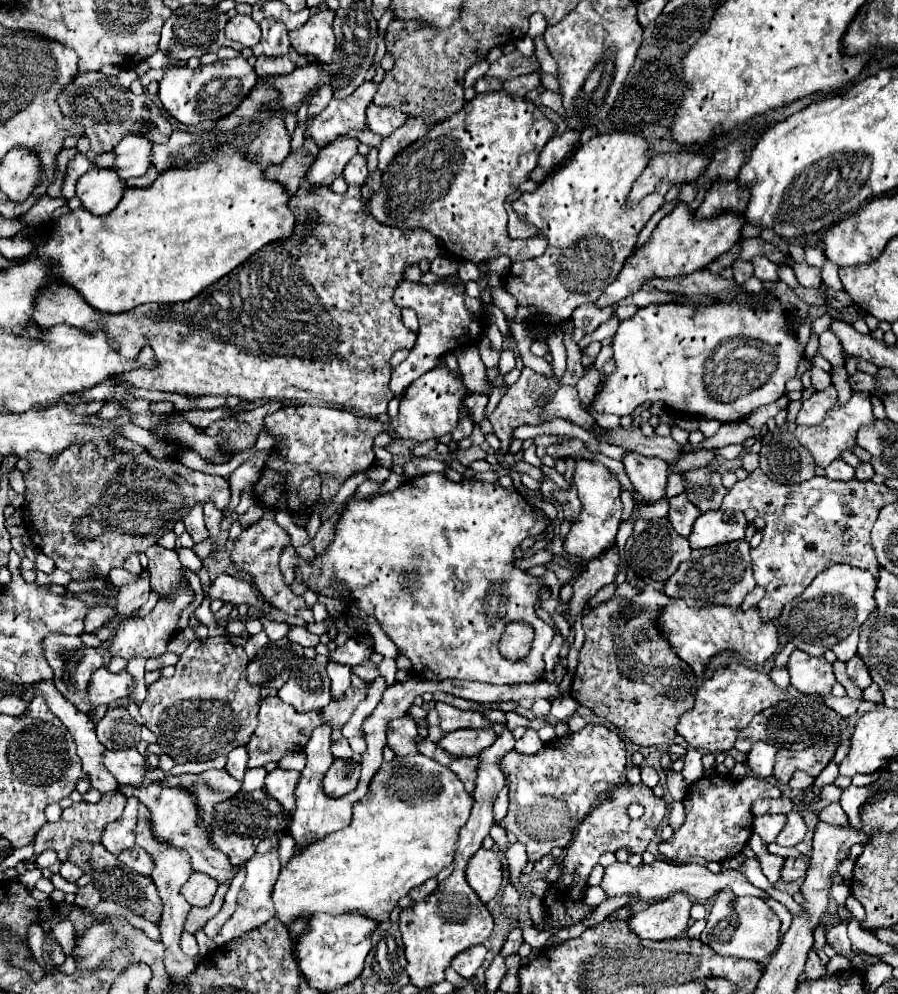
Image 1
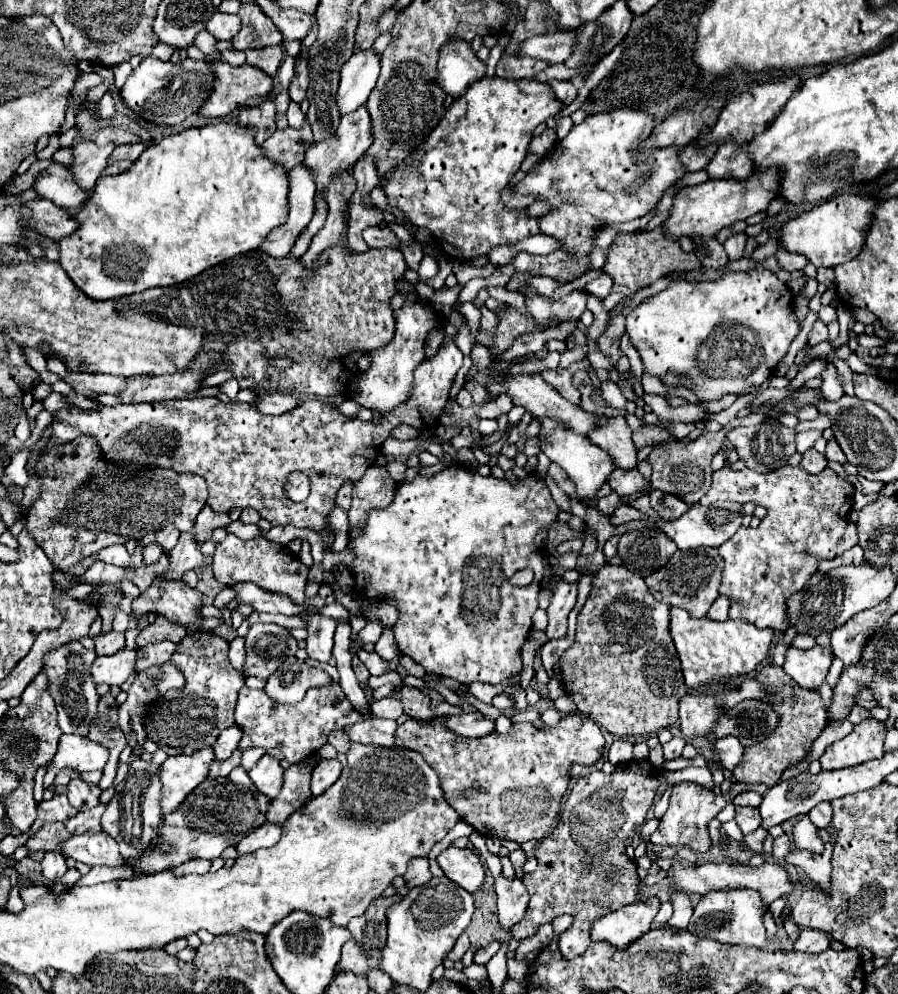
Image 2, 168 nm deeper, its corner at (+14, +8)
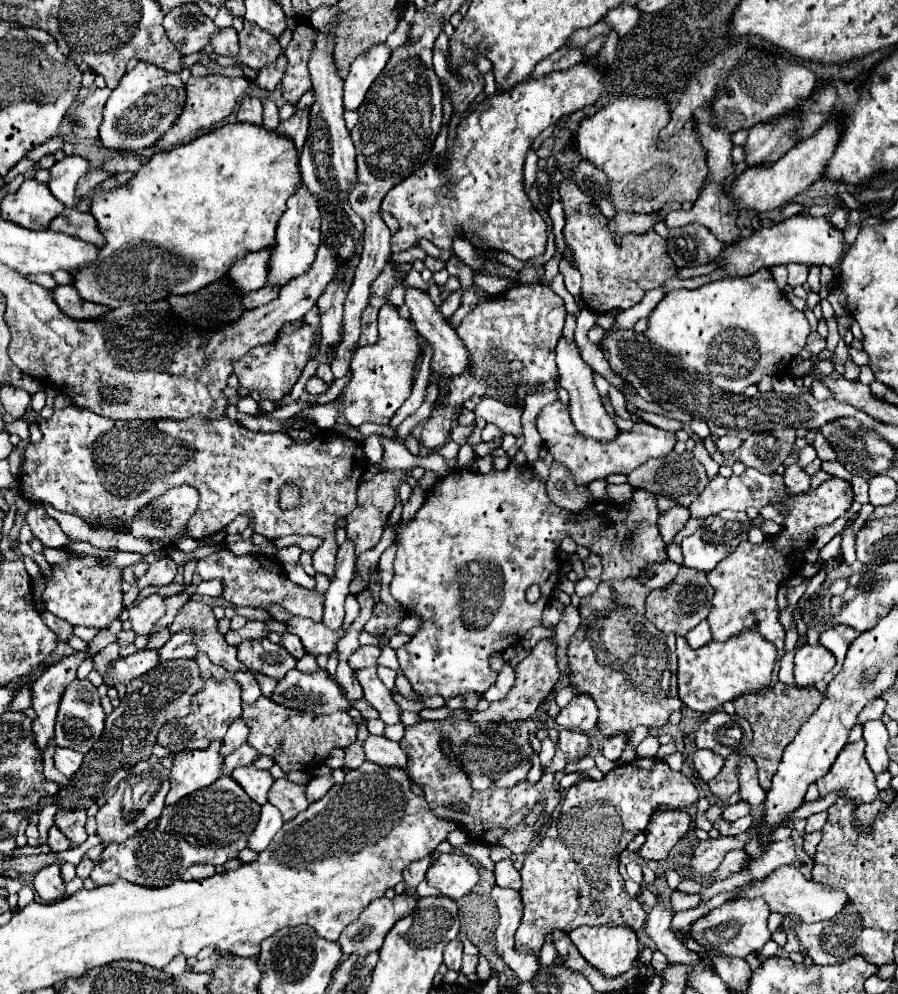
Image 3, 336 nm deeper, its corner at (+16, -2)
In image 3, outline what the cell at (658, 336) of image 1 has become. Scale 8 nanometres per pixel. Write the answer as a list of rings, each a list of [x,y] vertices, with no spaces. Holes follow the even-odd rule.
[[[768,268],[754,272],[744,278],[724,278],[718,282],[704,284],[694,290],[672,290],[648,316],[648,326],[644,336],[656,346],[664,348],[668,354],[676,356],[686,366],[710,378],[712,384],[724,388],[724,392],[740,394],[744,388],[758,384],[762,376],[774,376],[780,368],[788,368],[792,358],[798,356],[810,334],[810,324],[804,312],[796,310],[782,290],[776,286]]]

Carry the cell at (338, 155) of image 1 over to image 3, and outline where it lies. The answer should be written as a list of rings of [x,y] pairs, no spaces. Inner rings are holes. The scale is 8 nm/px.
[[[264,248],[260,252],[252,252],[252,254],[244,256],[240,262],[236,262],[228,270],[226,276],[234,282],[234,286],[242,294],[258,290],[258,288],[262,288],[268,282],[268,260],[270,260],[270,252],[272,250],[268,250],[268,248]]]

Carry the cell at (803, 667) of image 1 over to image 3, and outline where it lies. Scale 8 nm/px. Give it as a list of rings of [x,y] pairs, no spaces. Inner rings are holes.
[[[804,644],[796,650],[794,658],[794,682],[798,688],[812,686],[824,678],[826,672],[832,670],[836,664],[834,656],[824,646],[810,646]]]

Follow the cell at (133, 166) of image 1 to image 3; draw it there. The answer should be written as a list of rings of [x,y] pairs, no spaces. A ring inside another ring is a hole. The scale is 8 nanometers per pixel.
[[[66,156],[64,160],[56,162],[50,168],[50,182],[52,194],[66,204],[66,208],[76,208],[80,200],[76,200],[76,184],[80,176],[90,172],[90,160],[82,156]]]

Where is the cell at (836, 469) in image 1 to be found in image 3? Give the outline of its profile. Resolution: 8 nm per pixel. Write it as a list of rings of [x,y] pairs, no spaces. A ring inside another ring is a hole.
[[[792,464],[784,472],[784,484],[790,494],[806,492],[810,488],[810,482],[812,482],[812,476],[806,474],[806,470],[800,464]]]

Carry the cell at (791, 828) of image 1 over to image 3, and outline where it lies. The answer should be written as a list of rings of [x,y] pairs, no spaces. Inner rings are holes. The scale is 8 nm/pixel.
[[[732,850],[732,852],[726,854],[726,858],[718,866],[718,870],[712,874],[712,878],[714,880],[724,880],[724,878],[732,876],[734,872],[742,870],[746,864],[748,864],[748,852],[744,852],[744,850]]]

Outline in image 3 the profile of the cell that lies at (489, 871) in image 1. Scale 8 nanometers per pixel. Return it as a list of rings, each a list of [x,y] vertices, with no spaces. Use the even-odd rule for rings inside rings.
[[[462,852],[440,854],[436,862],[428,868],[426,880],[430,886],[438,888],[444,896],[460,900],[466,896],[480,880],[478,868]]]

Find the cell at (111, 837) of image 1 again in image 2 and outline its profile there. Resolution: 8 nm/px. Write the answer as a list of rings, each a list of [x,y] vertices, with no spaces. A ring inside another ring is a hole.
[[[98,804],[94,810],[86,810],[86,812],[78,812],[76,816],[68,818],[64,822],[66,830],[70,830],[70,834],[84,834],[84,832],[100,832],[100,816],[102,816],[102,810],[106,806],[104,804]]]

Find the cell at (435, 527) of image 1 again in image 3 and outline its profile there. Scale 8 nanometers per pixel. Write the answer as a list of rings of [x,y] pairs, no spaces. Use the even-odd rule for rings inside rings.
[[[510,462],[504,472],[492,470],[490,474],[476,474],[464,468],[462,472],[456,470],[438,480],[428,492],[426,502],[420,506],[416,516],[410,522],[400,520],[394,526],[398,552],[394,560],[390,594],[404,608],[422,618],[420,630],[410,638],[410,642],[402,644],[396,650],[400,668],[410,680],[412,688],[420,694],[440,694],[448,700],[458,694],[484,694],[492,684],[496,684],[498,672],[492,670],[490,656],[506,652],[510,646],[518,644],[530,628],[540,626],[542,610],[556,586],[560,570],[558,548],[564,534],[570,534],[576,544],[586,546],[590,552],[602,556],[602,580],[624,580],[628,576],[636,578],[648,562],[666,560],[666,544],[662,542],[656,526],[660,512],[656,508],[654,494],[646,490],[634,490],[630,504],[630,510],[624,510],[622,506],[616,506],[612,502],[596,502],[594,506],[586,508],[586,512],[570,514],[550,502],[544,482],[538,480],[536,472],[530,466],[518,466],[514,462]],[[628,532],[634,540],[634,554],[630,560],[624,560],[622,546]],[[532,584],[538,584],[542,592],[536,604],[530,604],[526,600],[526,590]]]

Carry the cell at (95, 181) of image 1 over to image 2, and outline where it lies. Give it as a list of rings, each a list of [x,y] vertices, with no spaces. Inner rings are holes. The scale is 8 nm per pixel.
[[[52,162],[36,176],[32,188],[40,198],[46,198],[60,208],[76,210],[86,200],[86,192],[76,186],[68,166],[56,162]]]

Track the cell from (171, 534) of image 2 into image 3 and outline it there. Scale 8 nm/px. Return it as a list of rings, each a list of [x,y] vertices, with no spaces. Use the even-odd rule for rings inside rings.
[[[162,556],[156,562],[148,564],[148,572],[142,578],[138,578],[138,586],[140,586],[140,590],[150,584],[152,586],[166,586],[174,580],[176,572],[178,572],[178,564],[170,556]]]

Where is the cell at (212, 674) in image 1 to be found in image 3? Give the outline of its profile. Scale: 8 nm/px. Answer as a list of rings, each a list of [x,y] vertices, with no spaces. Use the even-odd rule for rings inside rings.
[[[204,652],[196,654],[196,662],[200,668],[200,678],[204,682],[204,688],[200,692],[196,692],[196,696],[192,696],[192,710],[186,718],[182,720],[172,720],[166,726],[170,730],[164,730],[164,748],[172,754],[182,752],[182,750],[196,750],[198,742],[214,742],[214,740],[224,740],[224,734],[228,730],[228,726],[240,718],[242,708],[240,708],[240,686],[234,680],[234,676],[226,670],[220,668],[216,664],[212,664],[208,660],[208,656],[204,656]],[[178,730],[186,732],[190,736],[188,742],[182,742],[182,736],[178,736]]]

